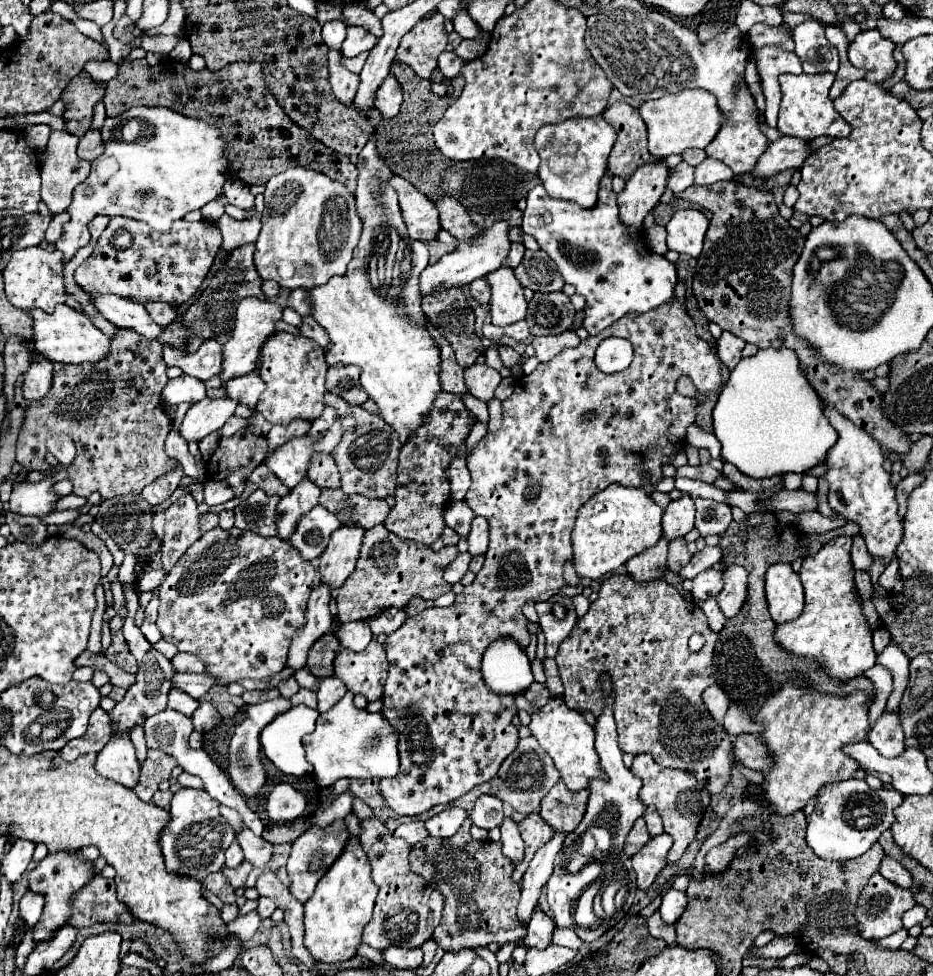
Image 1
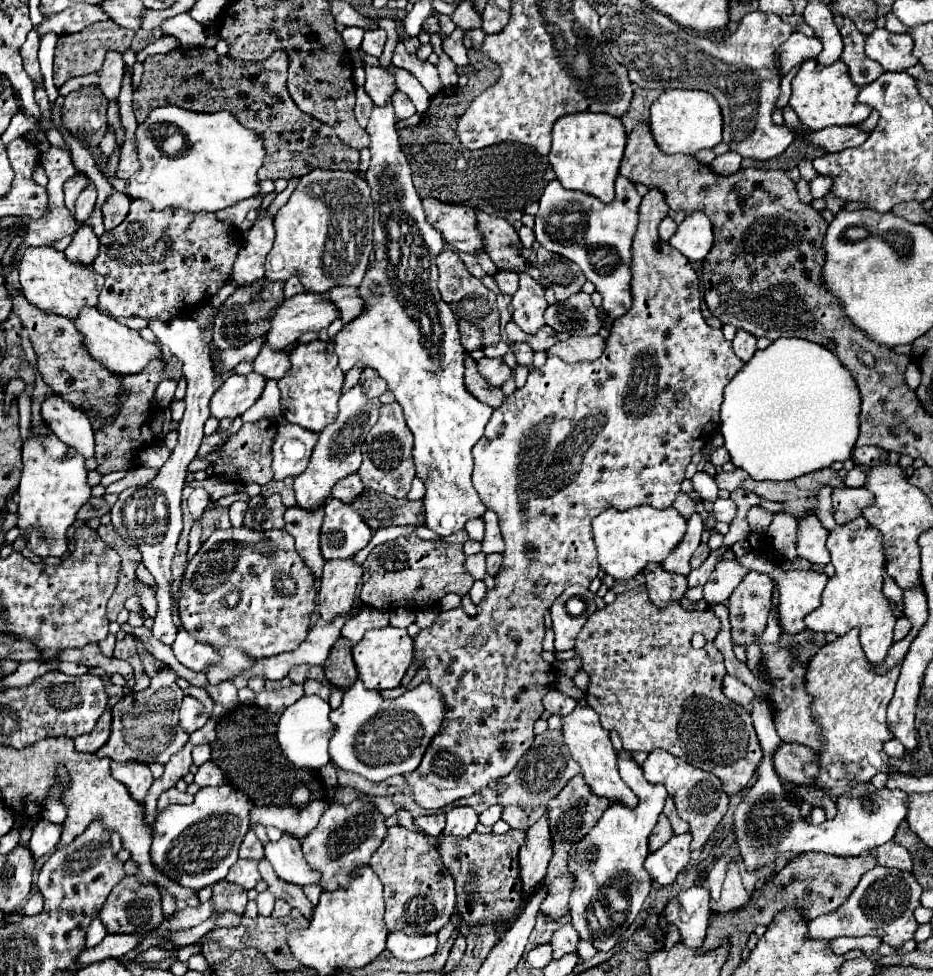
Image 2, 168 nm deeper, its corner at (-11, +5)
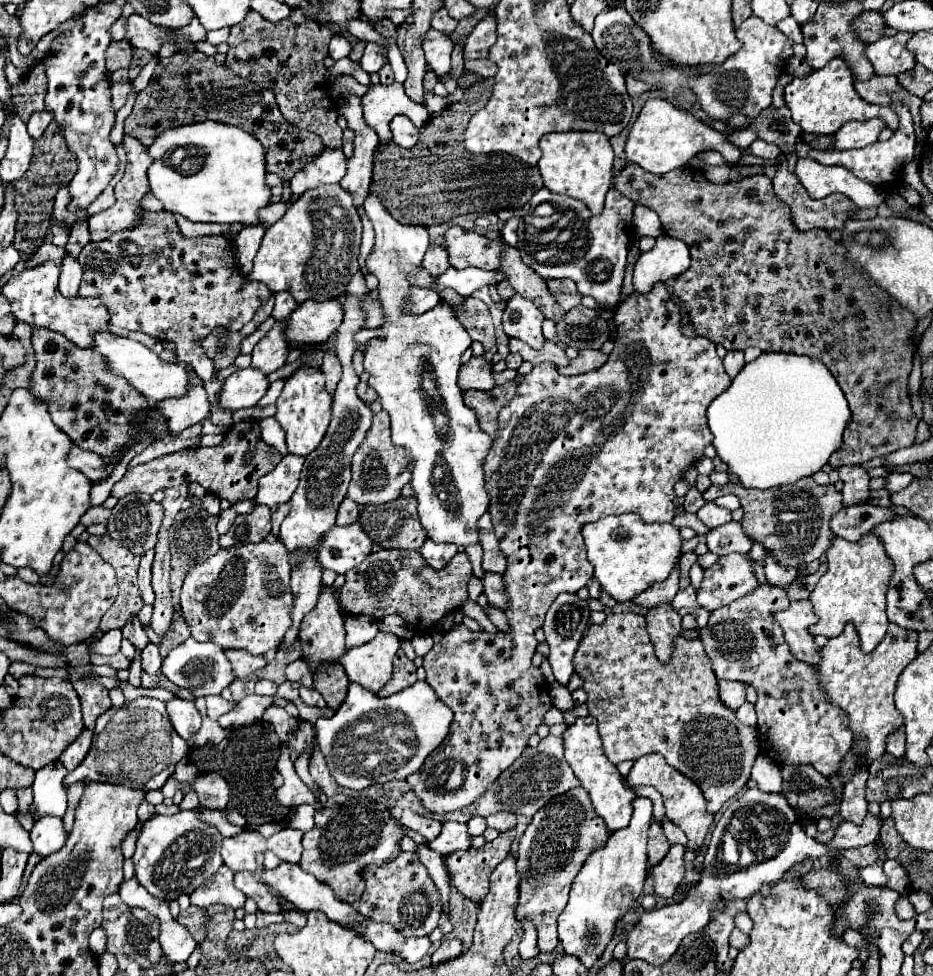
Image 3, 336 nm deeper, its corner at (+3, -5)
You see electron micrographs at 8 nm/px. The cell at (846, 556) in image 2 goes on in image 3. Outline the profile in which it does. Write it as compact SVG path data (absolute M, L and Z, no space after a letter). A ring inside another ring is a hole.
M874 534L864 536L860 542L848 542L834 538L826 552L828 570L810 594L814 614L820 618L810 630L814 636L838 636L842 634L846 622L854 622L864 652L872 652L888 630L886 618L886 592L892 578L892 560L886 556L880 538Z

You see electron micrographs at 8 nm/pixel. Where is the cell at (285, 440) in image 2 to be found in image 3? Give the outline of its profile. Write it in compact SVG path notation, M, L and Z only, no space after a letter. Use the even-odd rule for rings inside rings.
M292 454L284 456L270 474L260 478L258 494L260 498L264 498L264 502L258 502L258 504L274 508L278 504L288 502L298 486L302 464L304 464L304 458L300 456L292 456Z

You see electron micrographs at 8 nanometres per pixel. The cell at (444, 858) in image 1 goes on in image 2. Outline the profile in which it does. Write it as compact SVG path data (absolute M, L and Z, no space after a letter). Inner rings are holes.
M508 830L506 834L478 834L438 838L438 852L444 866L456 882L456 920L468 926L504 926L510 928L524 904L524 888L520 880L518 850L526 840L524 832Z

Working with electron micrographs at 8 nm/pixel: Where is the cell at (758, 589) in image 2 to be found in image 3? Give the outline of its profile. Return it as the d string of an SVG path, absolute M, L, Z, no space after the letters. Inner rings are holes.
M762 584L754 590L754 594L746 594L744 598L738 598L736 602L714 610L710 614L706 628L700 630L700 640L704 644L708 658L712 660L712 668L718 678L740 680L756 688L758 692L756 716L758 716L758 734L760 734L762 752L770 756L776 764L808 764L814 766L820 774L832 776L836 774L844 756L852 748L854 738L848 726L848 714L844 714L842 708L832 706L828 702L816 666L796 660L792 656L788 642L784 640L784 632L780 630L780 624L774 620L774 614L778 610L786 610L788 606L790 600L786 590L778 586Z

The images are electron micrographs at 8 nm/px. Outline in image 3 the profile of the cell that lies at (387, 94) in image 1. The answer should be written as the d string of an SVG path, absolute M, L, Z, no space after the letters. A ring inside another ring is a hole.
M396 116L390 124L394 142L406 150L414 148L418 144L418 128L410 122L408 116Z

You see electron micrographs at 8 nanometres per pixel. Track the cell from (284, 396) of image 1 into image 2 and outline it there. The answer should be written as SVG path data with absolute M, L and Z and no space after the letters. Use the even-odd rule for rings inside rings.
M312 340L308 344L298 344L288 358L292 366L286 372L286 376L278 382L278 388L282 392L282 414L288 422L294 422L306 430L322 432L322 428L330 424L338 414L338 398L342 394L344 382L344 372L338 366L338 356L334 354L330 342Z

